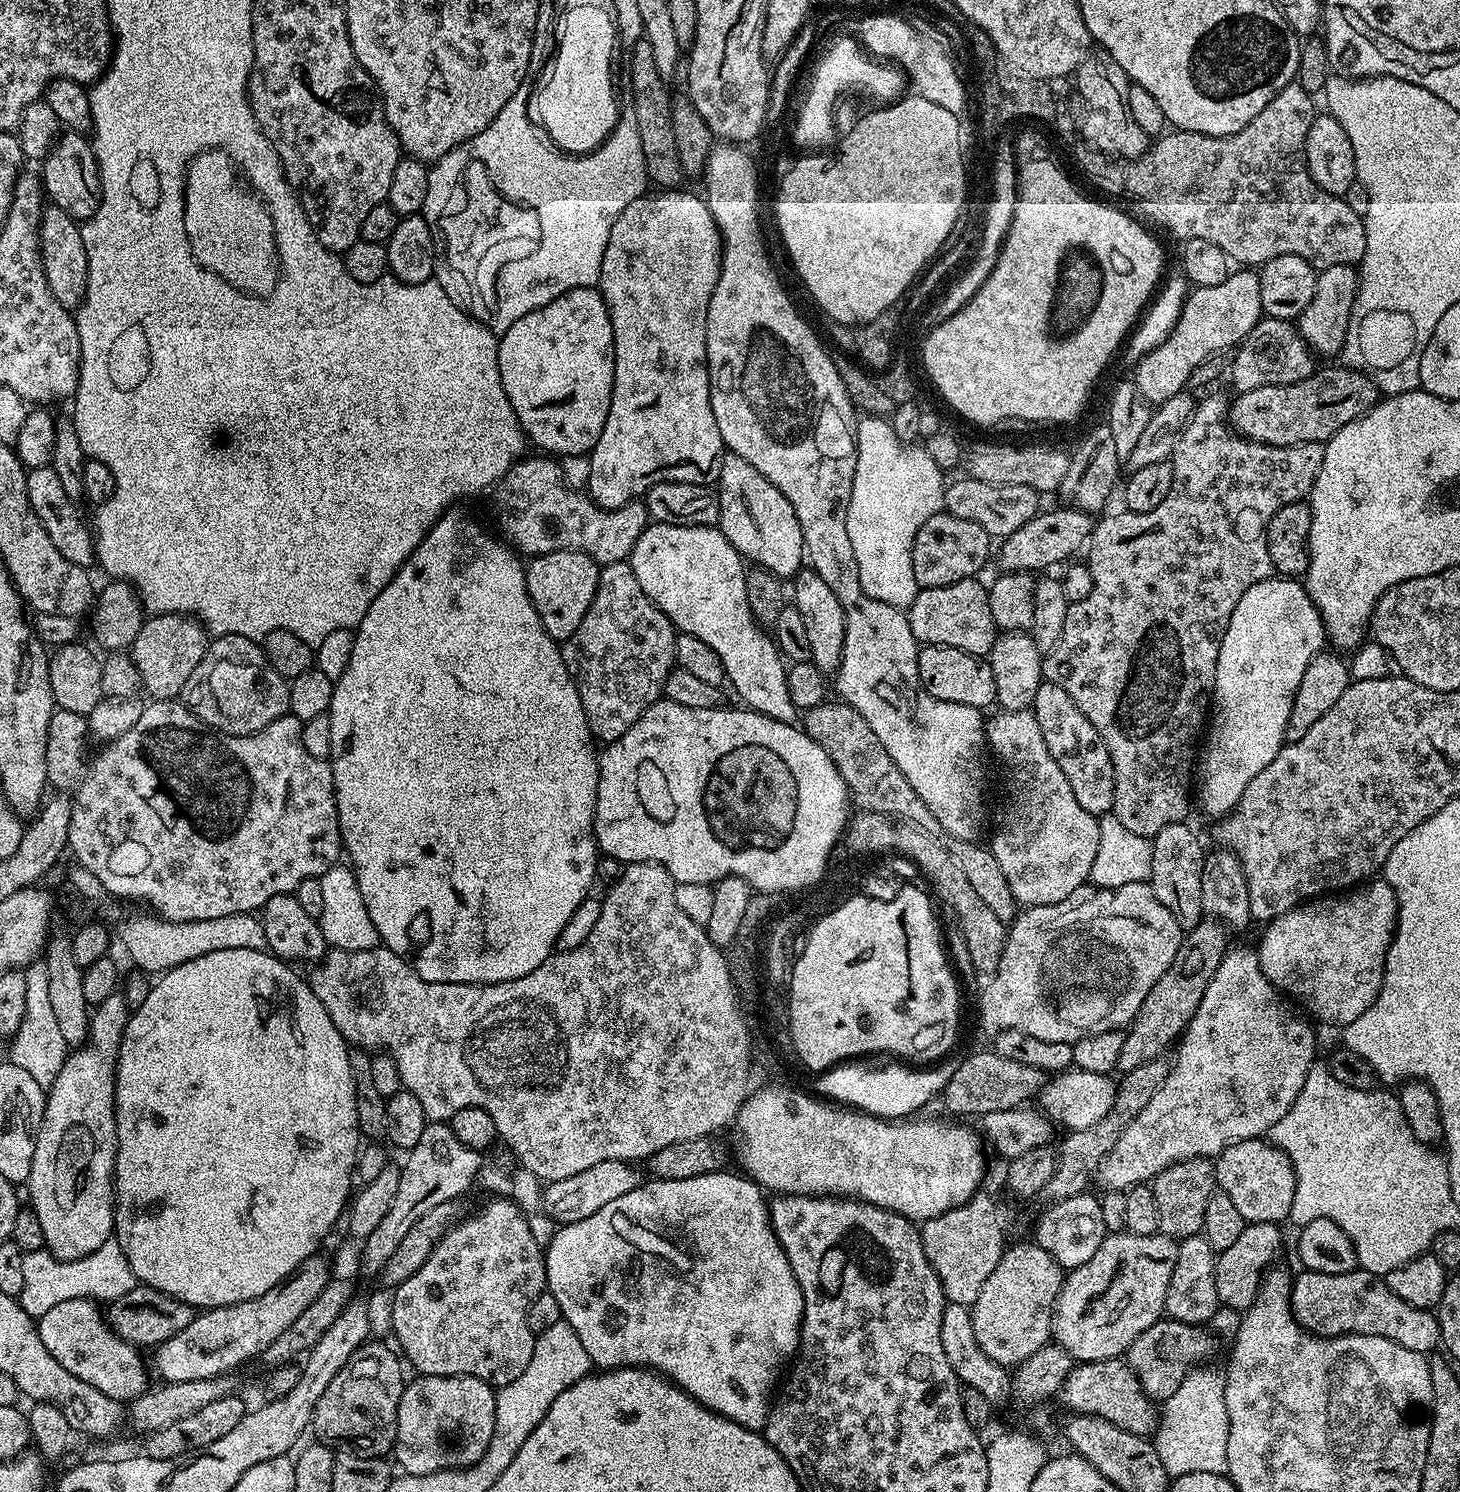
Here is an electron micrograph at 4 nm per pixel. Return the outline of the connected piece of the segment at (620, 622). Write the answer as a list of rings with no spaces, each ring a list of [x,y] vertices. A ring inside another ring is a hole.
[[[619,560],[613,564],[605,564],[601,567],[600,577],[598,578],[598,590],[594,594],[594,602],[590,602],[590,610],[586,610],[586,614],[582,618],[582,626],[578,626],[578,630],[574,630],[574,634],[570,634],[570,638],[563,641],[560,650],[566,670],[570,670],[574,686],[582,698],[582,706],[586,710],[588,728],[592,731],[593,737],[597,741],[611,742],[622,738],[622,734],[626,734],[626,730],[630,730],[630,726],[634,726],[634,722],[638,722],[638,718],[642,718],[642,714],[647,708],[661,699],[666,678],[672,673],[676,662],[677,635],[678,629],[670,622],[670,618],[666,618],[666,614],[662,614],[662,610],[658,610],[658,606],[654,606],[654,602],[650,602],[650,598],[642,590],[642,586],[638,586],[638,578],[634,578],[634,570],[628,560]]]

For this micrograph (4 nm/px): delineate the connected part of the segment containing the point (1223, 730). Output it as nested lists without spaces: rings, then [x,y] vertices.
[[[1269,578],[1250,586],[1250,590],[1242,594],[1238,606],[1234,606],[1234,614],[1230,614],[1230,626],[1226,626],[1226,634],[1218,650],[1214,711],[1206,728],[1206,743],[1198,768],[1200,808],[1206,815],[1223,818],[1233,812],[1246,786],[1250,786],[1250,778],[1274,762],[1286,743],[1286,722],[1290,722],[1290,710],[1294,706],[1298,682],[1302,682],[1306,666],[1310,666],[1312,659],[1325,647],[1324,640],[1326,644],[1324,620],[1299,579]]]

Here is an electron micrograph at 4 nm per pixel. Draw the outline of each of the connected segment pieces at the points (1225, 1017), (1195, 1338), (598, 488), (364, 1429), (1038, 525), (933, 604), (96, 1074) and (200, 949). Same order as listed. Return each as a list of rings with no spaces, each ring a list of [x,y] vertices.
[[[1229,947],[1228,953],[1222,958],[1222,962],[1214,974],[1214,978],[1210,978],[1210,986],[1206,986],[1206,994],[1202,994],[1202,1002],[1198,1006],[1194,1018],[1188,1023],[1188,1027],[1184,1029],[1184,1035],[1175,1049],[1175,1052],[1177,1051],[1176,1061],[1174,1059],[1171,1061],[1166,1082],[1162,1082],[1162,1086],[1158,1086],[1154,1098],[1150,1098],[1150,1102],[1146,1102],[1142,1114],[1135,1116],[1126,1126],[1126,1130],[1122,1130],[1118,1142],[1114,1142],[1114,1150],[1110,1150],[1110,1154],[1106,1154],[1106,1158],[1100,1164],[1095,1179],[1098,1184],[1100,1180],[1101,1189],[1127,1190],[1136,1184],[1148,1184],[1155,1180],[1159,1172],[1174,1166],[1178,1162],[1189,1160],[1195,1156],[1215,1158],[1225,1148],[1234,1146],[1243,1140],[1254,1140],[1263,1137],[1271,1130],[1278,1122],[1278,1118],[1282,1118],[1282,1114],[1286,1114],[1286,1110],[1290,1110],[1290,1106],[1294,1106],[1294,1098],[1298,1098],[1298,1094],[1302,1090],[1302,1082],[1306,1082],[1306,1074],[1312,1069],[1312,1065],[1317,1059],[1316,1036],[1312,1033],[1311,1026],[1298,1013],[1292,1012],[1291,1006],[1293,1007],[1289,997],[1273,986],[1270,978],[1266,978],[1266,974],[1260,965],[1260,953],[1255,947]]]
[[[1161,1318],[1150,1326],[1150,1330],[1142,1330],[1138,1338],[1128,1347],[1126,1362],[1134,1370],[1140,1380],[1142,1390],[1153,1402],[1163,1402],[1182,1386],[1188,1373],[1209,1363],[1208,1360],[1216,1352],[1217,1337],[1207,1327],[1193,1326],[1186,1322],[1178,1322],[1171,1318]]]
[[[656,190],[651,194],[639,196],[634,202],[630,202],[630,206],[626,206],[626,210],[622,210],[622,214],[618,214],[618,218],[614,222],[614,226],[610,230],[610,238],[606,242],[606,254],[602,254],[602,270],[600,271],[600,282],[598,291],[603,294],[604,301],[608,307],[610,314],[610,322],[612,323],[612,349],[614,350],[614,386],[612,387],[612,397],[610,398],[610,414],[606,414],[606,426],[602,426],[602,434],[598,438],[598,442],[592,448],[589,455],[590,462],[590,478],[586,487],[587,495],[591,496],[592,501],[600,508],[621,508],[638,500],[647,497],[648,492],[658,482],[665,480],[666,482],[690,482],[691,484],[707,484],[715,485],[720,478],[720,462],[726,455],[724,447],[724,439],[722,434],[718,434],[718,422],[714,422],[714,410],[710,406],[710,382],[708,381],[708,359],[706,358],[706,314],[708,313],[708,303],[714,294],[714,286],[720,277],[720,257],[722,255],[722,241],[720,239],[720,229],[718,222],[712,217],[712,212],[708,208],[707,199],[695,196],[692,192],[680,192],[681,190]]]
[[[372,1343],[361,1344],[356,1355],[334,1374],[330,1386],[322,1390],[322,1398],[314,1406],[310,1432],[319,1443],[333,1450],[384,1458],[396,1448],[398,1402],[406,1383],[405,1365],[395,1351],[392,1353],[384,1344]]]
[[[1071,506],[1056,508],[1053,512],[1041,511],[1026,526],[1018,526],[1014,534],[1003,537],[1000,548],[1000,568],[1005,572],[1039,573],[1039,568],[1048,568],[1051,564],[1063,565],[1071,561],[1076,551],[1087,545],[1094,527],[1094,520],[1089,513]]]
[[[973,578],[954,582],[950,586],[920,588],[914,602],[906,609],[914,638],[924,646],[950,646],[971,656],[987,657],[996,641],[998,629],[994,614],[990,614],[988,588],[978,581],[979,579]]]
[[[117,994],[106,998],[106,1002],[95,1005],[88,1022],[88,1039],[83,1045],[77,1047],[64,1061],[62,1070],[58,1070],[58,1078],[54,1078],[52,1087],[47,1089],[44,1102],[44,1117],[40,1123],[40,1129],[36,1135],[34,1146],[34,1166],[30,1170],[26,1184],[30,1188],[31,1208],[38,1214],[38,1222],[42,1222],[42,1234],[44,1235],[44,1248],[57,1256],[59,1260],[69,1261],[82,1258],[86,1254],[94,1254],[102,1242],[113,1239],[114,1225],[116,1223],[116,1202],[114,1199],[114,1173],[116,1171],[116,1055],[120,1053],[120,1043],[124,1037],[124,1027],[128,1025],[130,1004]]]
[[[244,913],[242,915],[226,915],[221,918],[208,918],[208,919],[196,919],[194,922],[170,922],[169,920],[163,920],[157,916],[149,916],[150,918],[132,918],[128,922],[124,923],[121,930],[120,936],[118,932],[118,938],[122,940],[122,944],[127,952],[127,954],[132,958],[133,962],[140,968],[148,972],[156,972],[155,974],[160,974],[168,971],[171,968],[176,968],[181,965],[182,962],[193,961],[194,958],[202,957],[203,954],[210,954],[219,950],[230,950],[230,949],[258,949],[263,951],[266,947],[266,934],[265,928],[262,926],[260,919],[257,915],[253,913]]]

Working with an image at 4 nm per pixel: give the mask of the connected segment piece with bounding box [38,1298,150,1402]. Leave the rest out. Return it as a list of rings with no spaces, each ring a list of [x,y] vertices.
[[[70,1298],[66,1302],[58,1302],[58,1306],[50,1306],[46,1314],[38,1317],[38,1327],[42,1346],[46,1346],[46,1350],[50,1350],[50,1354],[58,1358],[58,1362],[62,1362],[66,1370],[70,1370],[70,1374],[74,1374],[74,1378],[82,1382],[90,1382],[94,1390],[102,1390],[102,1394],[106,1394],[111,1400],[131,1402],[148,1391],[150,1381],[148,1372],[144,1369],[144,1360],[140,1357],[143,1356],[141,1349],[135,1344],[127,1344],[114,1329],[108,1327],[105,1313],[97,1301]]]

